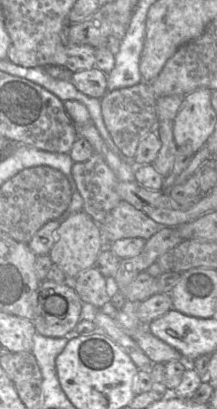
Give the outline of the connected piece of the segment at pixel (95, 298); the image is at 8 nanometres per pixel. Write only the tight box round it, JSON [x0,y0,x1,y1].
[72,267,111,309]

